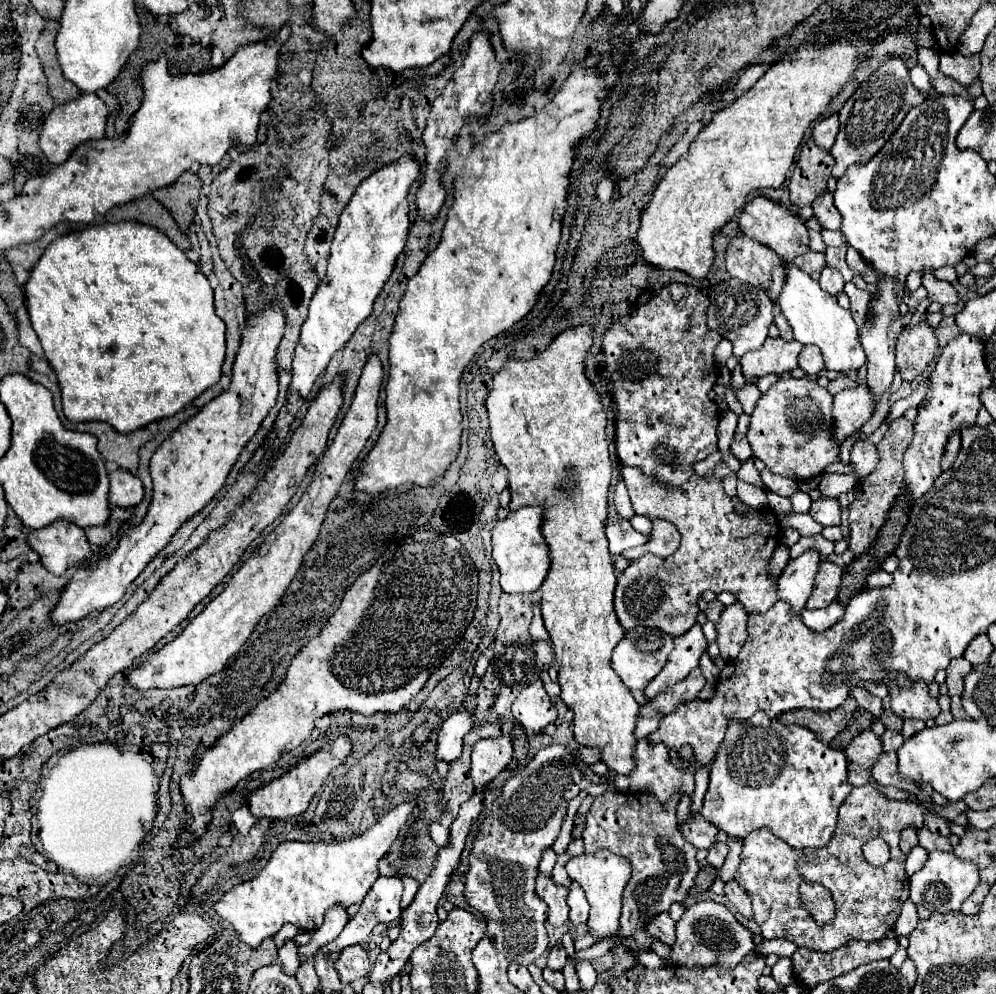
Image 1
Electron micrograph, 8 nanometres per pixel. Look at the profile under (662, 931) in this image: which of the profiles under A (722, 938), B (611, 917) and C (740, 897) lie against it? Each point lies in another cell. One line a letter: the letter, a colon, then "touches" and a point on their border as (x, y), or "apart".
A: touches (674, 934)
B: apart
C: apart

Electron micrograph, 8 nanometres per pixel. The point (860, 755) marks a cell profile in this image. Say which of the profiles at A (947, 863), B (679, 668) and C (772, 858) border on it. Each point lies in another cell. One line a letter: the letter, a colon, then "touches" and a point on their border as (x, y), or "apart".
A: apart
B: apart
C: touches (861, 785)

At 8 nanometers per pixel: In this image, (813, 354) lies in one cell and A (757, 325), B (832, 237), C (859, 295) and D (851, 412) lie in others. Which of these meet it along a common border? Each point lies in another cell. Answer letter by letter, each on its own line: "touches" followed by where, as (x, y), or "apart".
A: apart
B: apart
C: apart
D: apart

